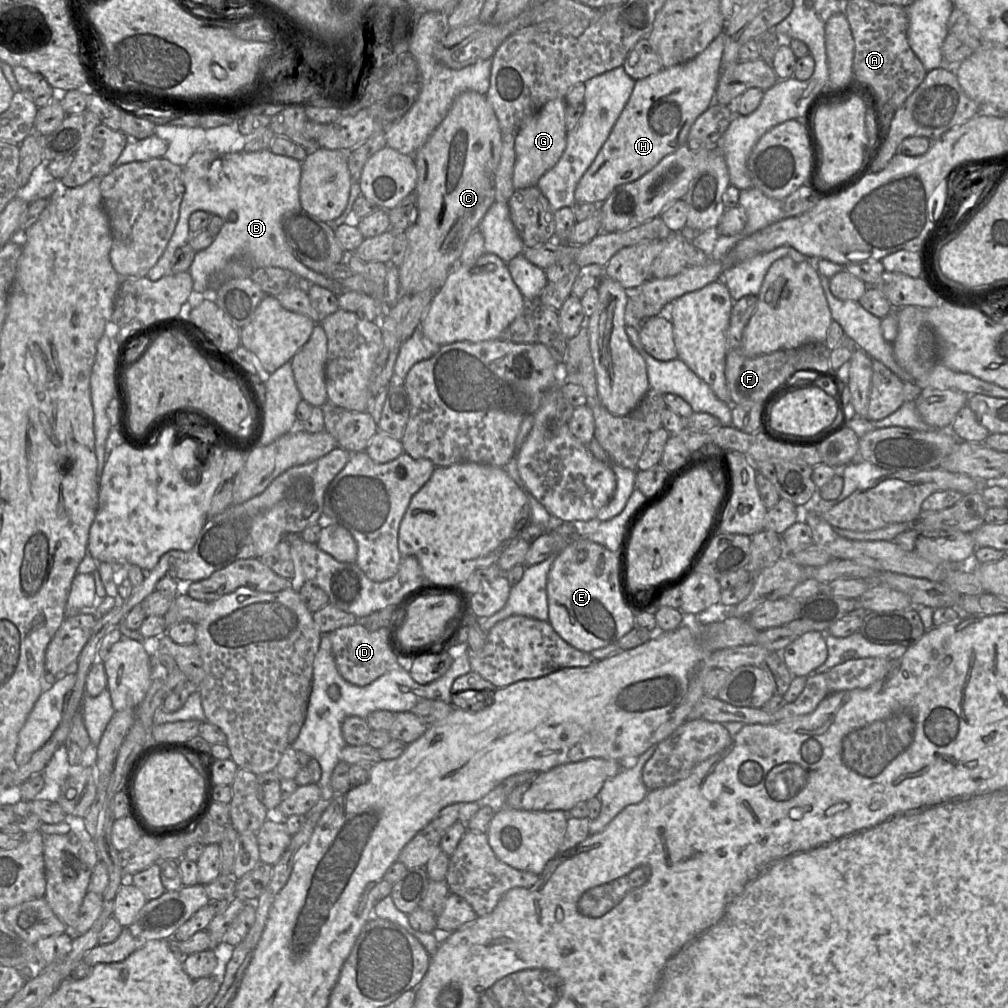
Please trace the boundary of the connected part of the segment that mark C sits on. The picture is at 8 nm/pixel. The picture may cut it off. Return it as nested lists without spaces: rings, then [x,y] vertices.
[[[475,91],[460,93],[447,115],[426,143],[413,155],[418,172],[416,222],[405,230],[407,248],[398,267],[400,296],[439,289],[449,272],[458,264],[469,236],[476,230],[495,203],[495,175],[502,149],[502,135],[496,114],[485,94]]]

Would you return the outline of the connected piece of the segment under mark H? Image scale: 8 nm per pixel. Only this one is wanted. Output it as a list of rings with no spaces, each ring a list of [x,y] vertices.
[[[721,33],[692,60],[663,68],[653,75],[635,81],[631,96],[613,126],[608,139],[577,184],[574,193],[576,203],[601,204],[616,187],[641,178],[654,168],[662,158],[686,144],[688,133],[695,120],[715,101],[723,51],[724,35]]]

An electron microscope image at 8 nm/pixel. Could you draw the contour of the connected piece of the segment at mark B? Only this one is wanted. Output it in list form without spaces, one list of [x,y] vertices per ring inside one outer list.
[[[270,149],[236,153],[203,151],[194,153],[182,169],[185,191],[180,204],[179,219],[164,253],[147,274],[151,281],[170,274],[171,261],[176,250],[185,245],[192,236],[189,229],[190,215],[195,211],[206,211],[220,216],[224,222],[213,243],[196,252],[188,271],[192,277],[193,291],[202,293],[205,299],[212,298],[216,292],[209,288],[209,277],[221,273],[231,260],[240,255],[248,257],[254,269],[288,269],[298,277],[330,290],[336,296],[342,294],[340,280],[317,273],[296,259],[281,228],[285,213],[301,209],[299,190],[302,162],[274,154]]]

